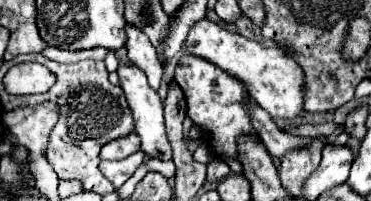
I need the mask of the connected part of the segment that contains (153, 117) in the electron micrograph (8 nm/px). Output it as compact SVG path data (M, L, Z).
M119 61L117 73L121 77L121 87L125 91L127 103L131 107L131 111L133 111L133 117L135 117L135 133L141 137L141 149L145 153L149 153L151 157L159 157L159 159L165 159L165 161L171 159L171 145L169 145L167 135L165 135L161 97L157 95L157 91L153 91L149 87L143 69L139 69L137 65L133 65L133 61Z

